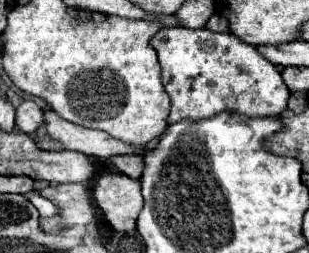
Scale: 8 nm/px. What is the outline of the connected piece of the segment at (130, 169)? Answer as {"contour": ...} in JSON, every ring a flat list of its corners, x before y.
{"contour":[[124,155,124,157,112,157,110,163,120,169,120,173,132,177,132,179,140,179,142,171,144,171,144,157,134,157,134,155]]}

